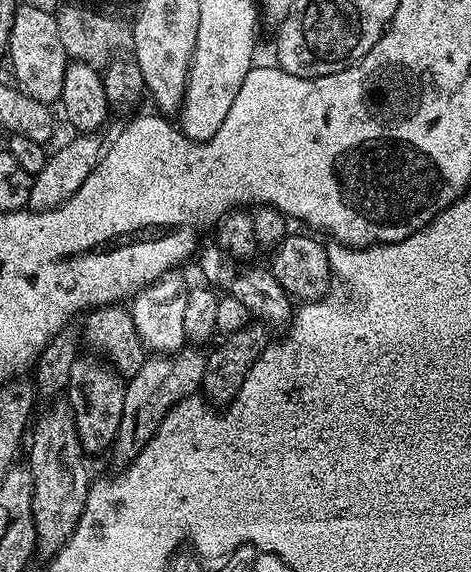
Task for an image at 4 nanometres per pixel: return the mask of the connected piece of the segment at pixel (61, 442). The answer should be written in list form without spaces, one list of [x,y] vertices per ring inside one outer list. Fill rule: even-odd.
[[[57,404],[61,405],[55,406],[54,409],[47,410],[38,423],[36,420],[33,429],[33,432],[35,431],[33,435],[33,447],[29,451],[29,458],[27,458],[27,464],[33,471],[33,518],[35,519],[37,540],[42,546],[46,545],[49,551],[60,549],[75,531],[75,527],[79,523],[79,519],[85,510],[87,495],[89,494],[91,484],[89,469],[85,466],[87,454],[79,443],[79,435],[75,427],[73,410],[69,408],[68,404]]]

